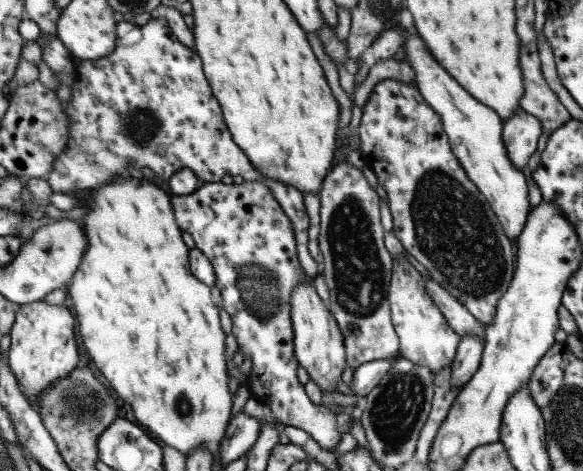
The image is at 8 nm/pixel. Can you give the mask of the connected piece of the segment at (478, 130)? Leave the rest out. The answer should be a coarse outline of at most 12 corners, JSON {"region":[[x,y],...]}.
{"region":[[415,25],[403,50],[469,177],[516,241],[530,213],[502,118],[434,58]]}

